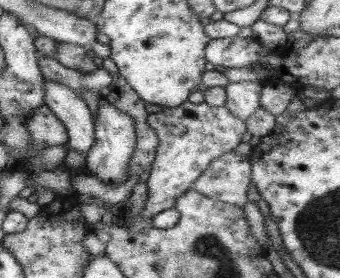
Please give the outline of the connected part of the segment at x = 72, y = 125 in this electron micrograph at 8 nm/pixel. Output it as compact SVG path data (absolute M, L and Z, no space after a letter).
M44 79L43 88L42 104L47 106L65 127L68 136L67 149L86 154L93 134L93 116L87 104L64 84Z

